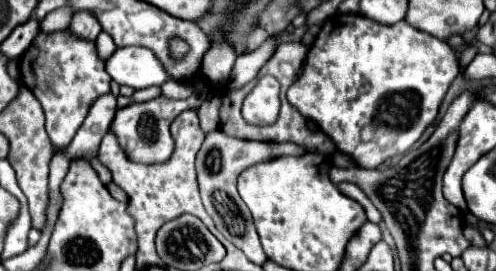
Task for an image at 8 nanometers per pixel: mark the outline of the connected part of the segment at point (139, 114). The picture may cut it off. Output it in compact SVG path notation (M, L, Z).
M202 82L194 86L194 94L188 100L170 100L166 96L158 96L148 102L132 102L126 108L120 108L116 112L116 118L112 122L112 132L116 132L120 146L128 152L130 160L144 162L144 164L146 162L164 162L164 160L168 160L168 154L172 154L172 148L174 148L174 140L168 130L172 120L184 110L198 108L204 102L207 92L206 84Z

